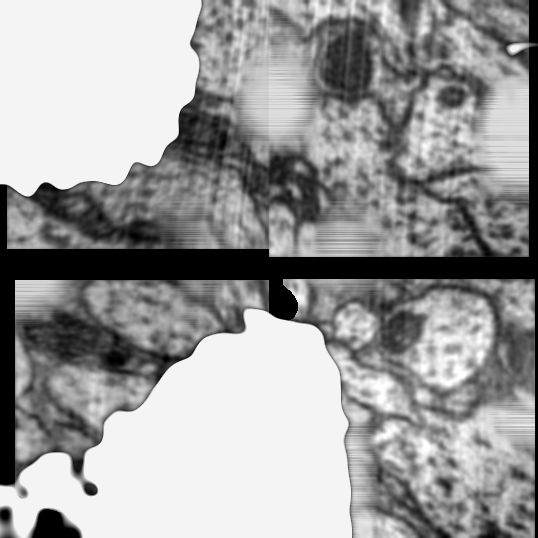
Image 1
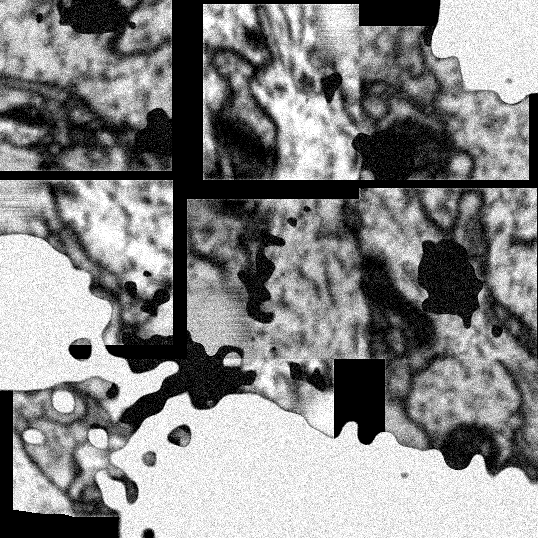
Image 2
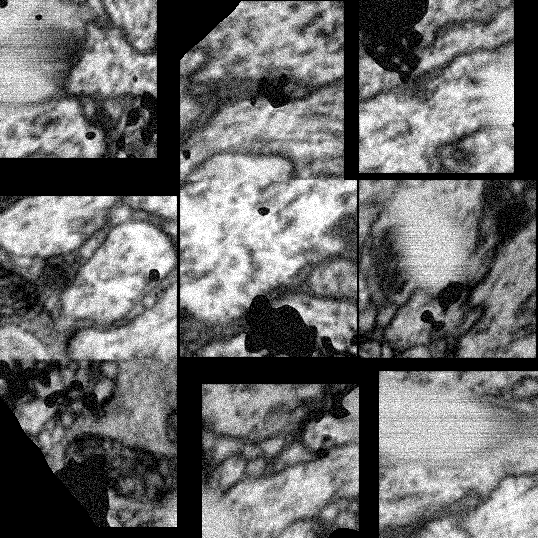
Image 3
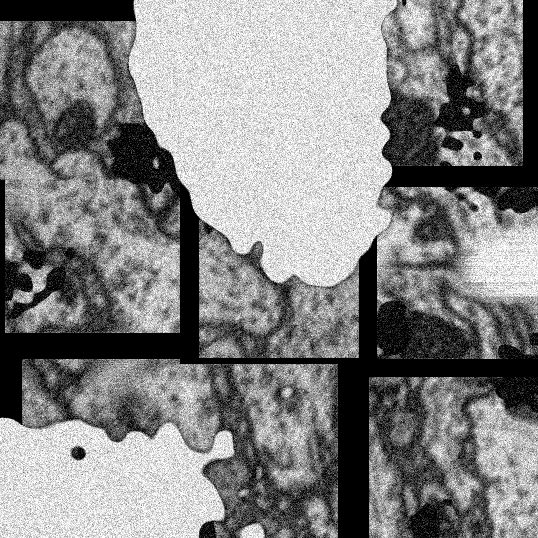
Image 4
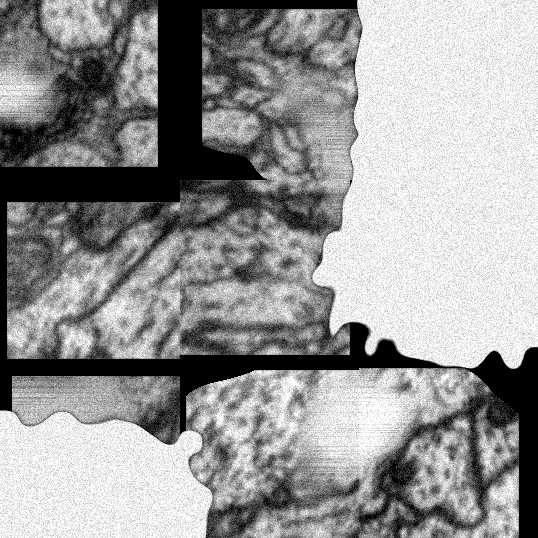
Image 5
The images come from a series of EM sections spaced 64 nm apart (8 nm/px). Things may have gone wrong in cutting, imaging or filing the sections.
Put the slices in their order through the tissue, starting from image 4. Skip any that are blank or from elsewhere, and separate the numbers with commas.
4, 1, 2, 3, 5

